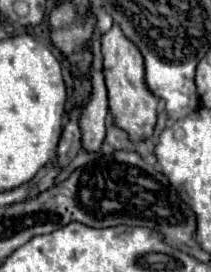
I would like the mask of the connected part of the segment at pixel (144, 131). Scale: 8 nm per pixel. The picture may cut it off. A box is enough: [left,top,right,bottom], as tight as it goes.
[102,24,156,142]

